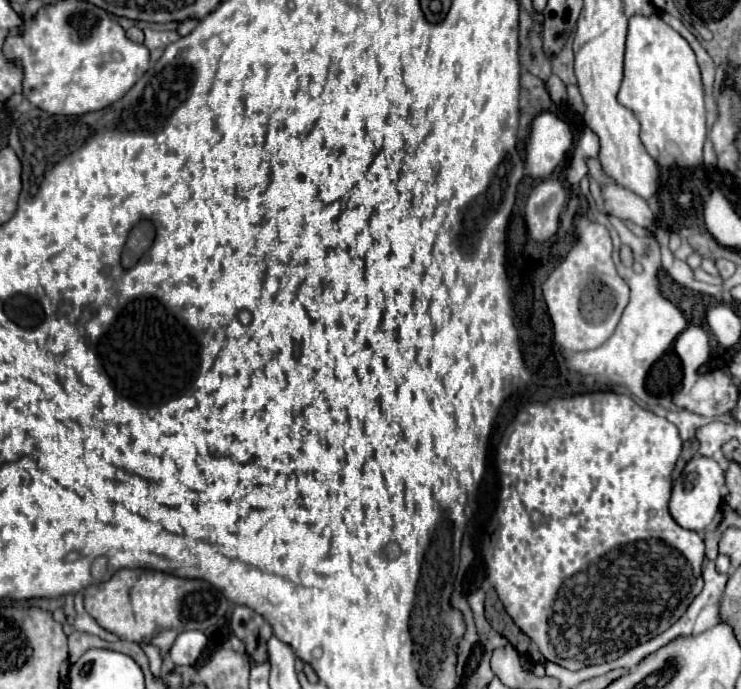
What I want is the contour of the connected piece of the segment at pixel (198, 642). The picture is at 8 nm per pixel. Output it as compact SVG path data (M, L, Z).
M183 631L175 639L173 647L169 649L169 659L173 661L173 665L193 665L199 659L205 643L207 643L205 633L201 633L201 631Z

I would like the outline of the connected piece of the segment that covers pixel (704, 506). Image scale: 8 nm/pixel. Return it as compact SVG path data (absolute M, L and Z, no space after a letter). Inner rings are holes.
M693 457L681 477L677 481L673 481L673 493L671 493L671 501L669 501L669 511L671 511L671 517L683 527L683 529L689 529L689 531L695 531L695 533L701 533L707 529L707 525L713 521L715 513L719 511L719 505L721 505L721 487L725 485L725 475L723 475L723 469L719 467L717 461L709 459L709 457Z

